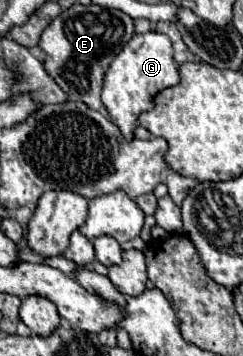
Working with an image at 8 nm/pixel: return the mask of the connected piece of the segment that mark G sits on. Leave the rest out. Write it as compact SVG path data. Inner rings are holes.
M150 29L148 33L134 33L134 37L124 45L122 53L118 53L118 57L110 63L104 75L102 101L120 131L126 137L132 137L138 125L138 115L152 109L152 95L164 87L176 85L178 81L180 73L174 61L174 49L170 39L164 33L154 33L154 29Z

